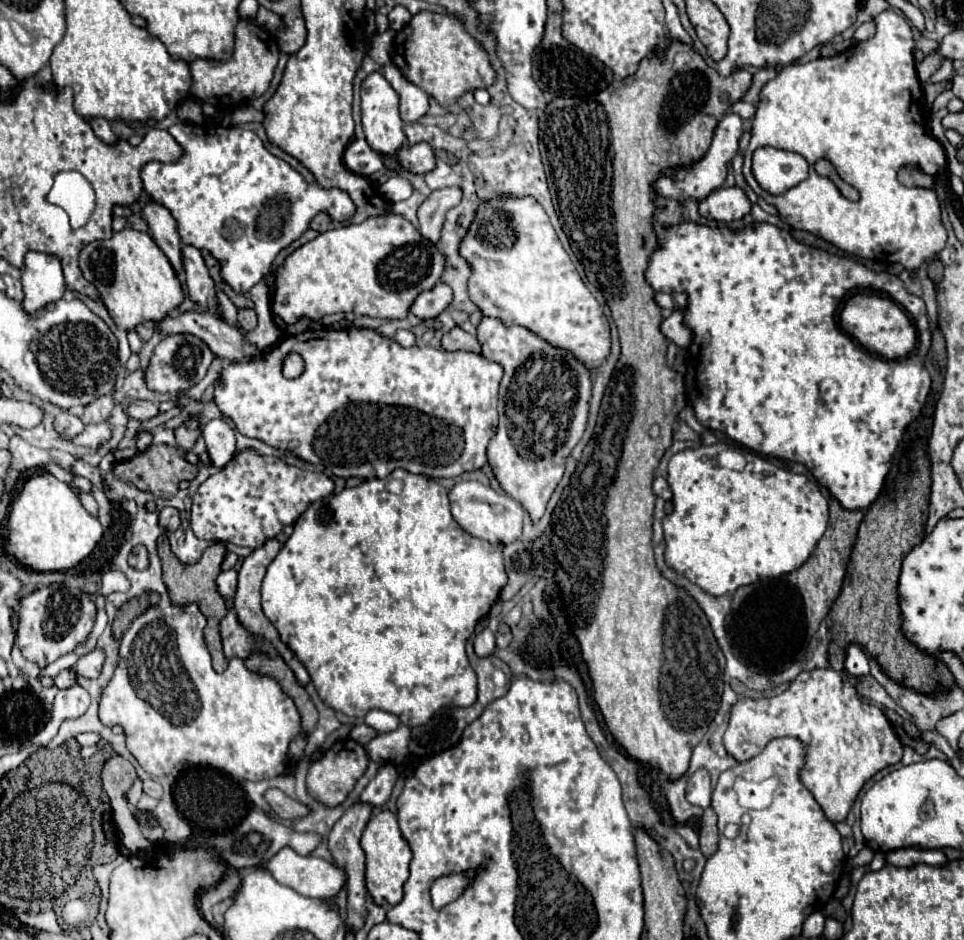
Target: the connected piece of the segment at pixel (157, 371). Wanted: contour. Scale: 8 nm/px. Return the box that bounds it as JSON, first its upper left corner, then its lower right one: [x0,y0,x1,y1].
[145,335,215,393]

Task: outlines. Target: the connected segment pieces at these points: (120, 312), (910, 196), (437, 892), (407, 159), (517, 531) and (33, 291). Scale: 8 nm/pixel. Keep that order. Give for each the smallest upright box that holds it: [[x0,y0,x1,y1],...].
[[79,229,183,331],[743,9,947,271],[431,869,477,909],[399,143,435,175],[449,481,525,547],[23,251,65,311]]

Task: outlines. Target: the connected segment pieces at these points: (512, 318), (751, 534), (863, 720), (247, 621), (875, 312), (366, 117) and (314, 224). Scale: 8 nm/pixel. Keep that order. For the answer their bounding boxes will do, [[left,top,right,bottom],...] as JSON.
[[461,199,609,373],[663,443,829,597],[723,669,903,823],[233,539,309,687],[841,293,915,359],[361,73,407,155],[310,213,345,233]]

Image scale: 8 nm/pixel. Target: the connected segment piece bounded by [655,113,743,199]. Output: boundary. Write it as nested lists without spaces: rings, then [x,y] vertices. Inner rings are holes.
[[[727,113],[719,121],[719,125],[715,127],[713,143],[711,143],[711,149],[705,153],[705,157],[701,161],[693,163],[691,167],[681,167],[681,169],[673,169],[669,173],[663,173],[655,183],[657,195],[667,197],[667,199],[691,199],[691,197],[693,199],[705,199],[711,191],[715,191],[723,185],[723,181],[727,177],[727,167],[739,149],[741,135],[743,135],[741,117],[735,113]]]

